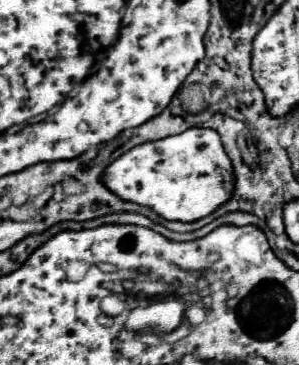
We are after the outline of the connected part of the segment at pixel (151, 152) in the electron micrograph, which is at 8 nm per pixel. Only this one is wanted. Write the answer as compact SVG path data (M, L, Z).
M191 127L179 135L135 145L105 167L101 183L119 199L151 207L165 219L197 221L229 199L235 175L219 133Z

